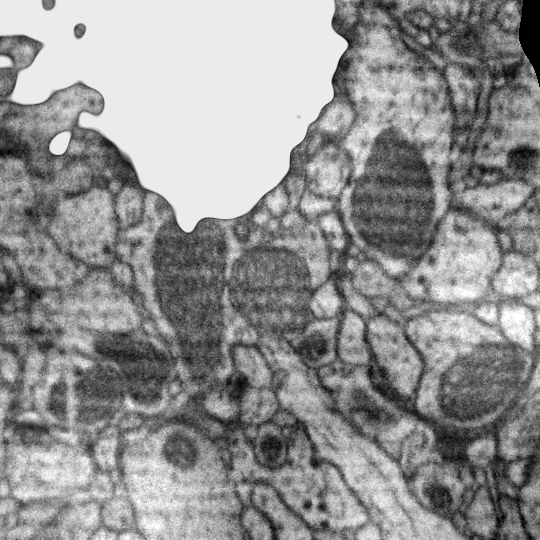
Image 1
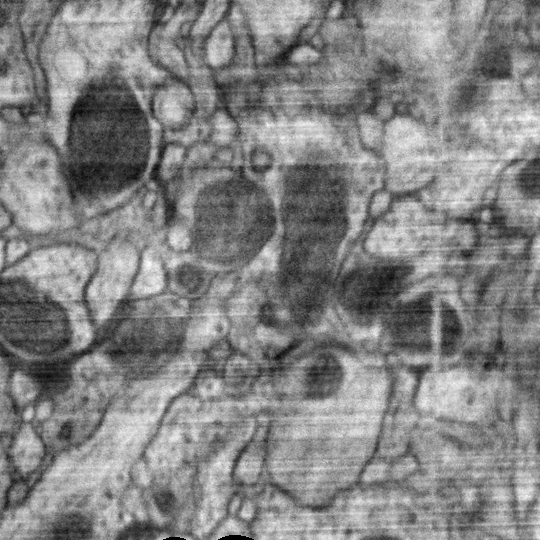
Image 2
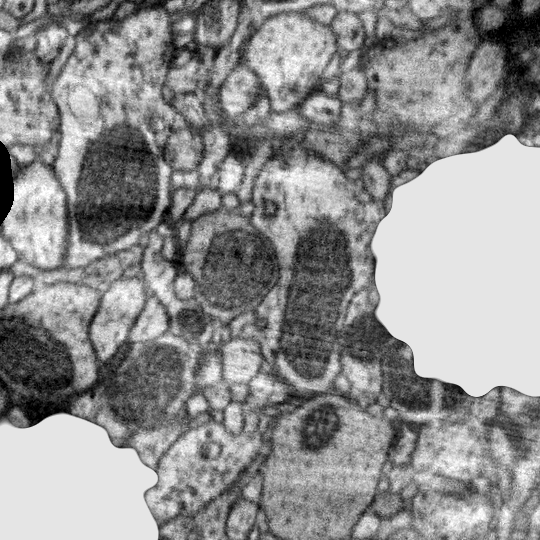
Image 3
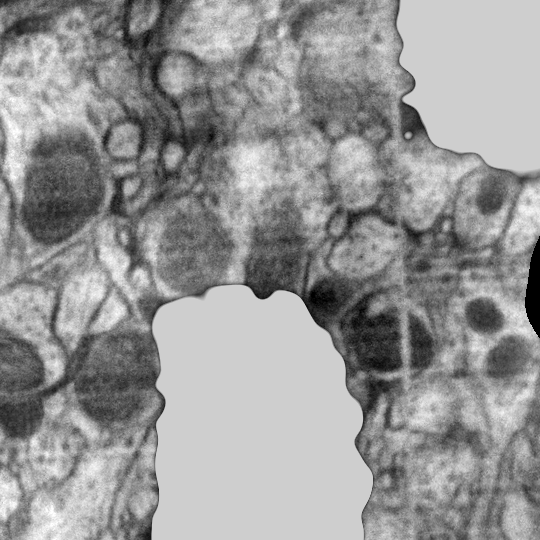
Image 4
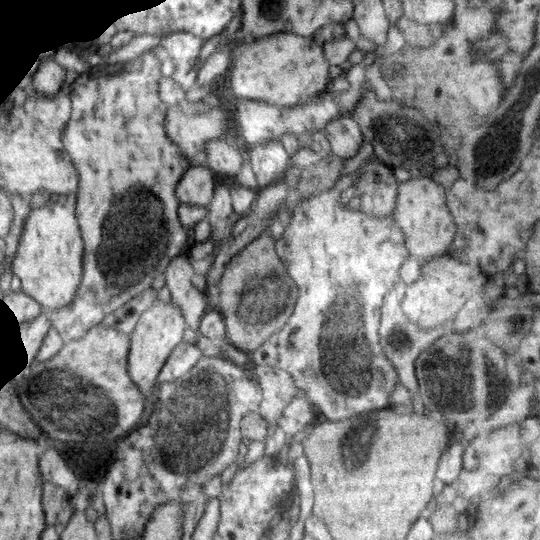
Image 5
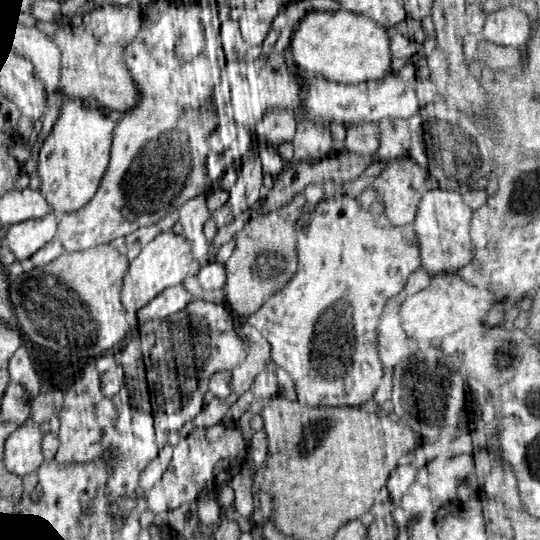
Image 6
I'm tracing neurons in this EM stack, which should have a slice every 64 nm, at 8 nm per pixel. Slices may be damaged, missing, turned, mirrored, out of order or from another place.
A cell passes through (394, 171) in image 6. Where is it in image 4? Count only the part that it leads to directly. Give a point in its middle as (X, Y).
(314, 147)

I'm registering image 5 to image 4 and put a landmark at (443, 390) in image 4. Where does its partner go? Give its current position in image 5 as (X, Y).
(518, 431)

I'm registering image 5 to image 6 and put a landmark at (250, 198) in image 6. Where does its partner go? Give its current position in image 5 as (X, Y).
(226, 241)

